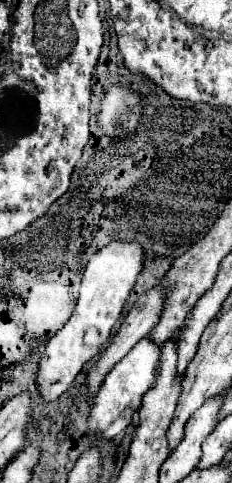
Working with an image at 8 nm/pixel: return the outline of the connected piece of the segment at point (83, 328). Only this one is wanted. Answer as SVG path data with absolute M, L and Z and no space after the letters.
M116 239L92 255L82 277L82 287L80 287L76 309L72 317L68 319L68 323L48 341L46 353L40 361L36 383L38 383L40 395L46 401L60 397L74 383L82 367L104 349L110 337L110 331L114 323L118 321L124 309L124 303L138 275L142 273L142 269L144 269L144 247L136 241Z

